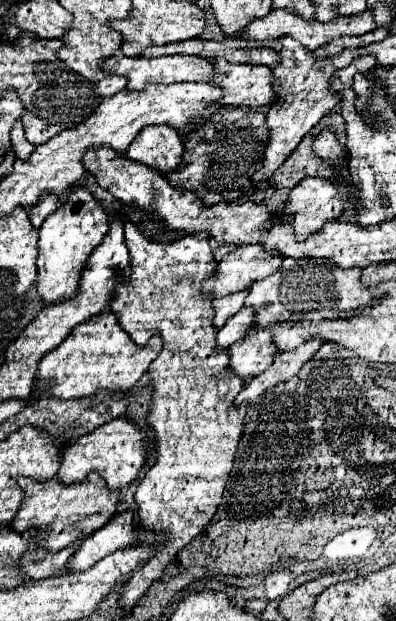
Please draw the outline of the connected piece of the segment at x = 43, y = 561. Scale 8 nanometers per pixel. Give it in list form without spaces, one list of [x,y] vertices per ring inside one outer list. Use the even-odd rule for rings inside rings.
[[[76,543],[56,553],[46,553],[44,549],[32,551],[26,557],[22,557],[22,573],[26,573],[32,579],[62,575],[66,573],[66,561],[74,555],[74,551],[76,551]]]

